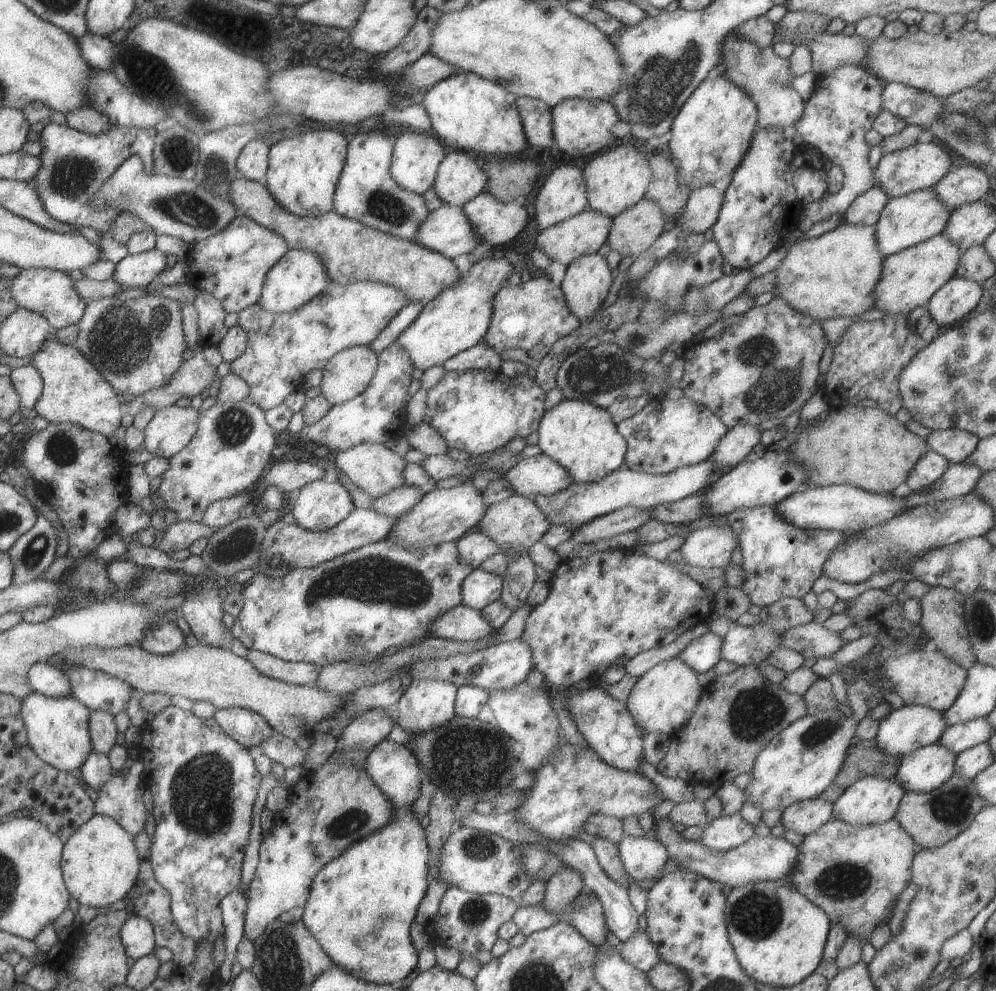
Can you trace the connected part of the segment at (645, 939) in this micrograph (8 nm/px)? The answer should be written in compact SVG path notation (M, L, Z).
M646 931L634 934L621 945L621 954L635 968L648 973L656 964L661 962L661 957L656 946L652 943Z

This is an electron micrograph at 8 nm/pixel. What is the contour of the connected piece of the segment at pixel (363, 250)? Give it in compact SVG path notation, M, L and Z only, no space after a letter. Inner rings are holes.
M244 176L240 179L235 179L230 184L228 199L230 199L233 207L235 207L241 215L248 216L257 224L281 235L286 240L289 249L307 249L318 254L328 272L329 279L332 280L333 283L348 285L359 281L377 281L402 290L409 297L409 302L420 302L426 300L432 301L434 298L437 298L444 289L455 285L461 277L460 272L452 263L452 259L431 249L426 249L414 241L398 239L374 228L370 229L368 226L364 226L364 224L356 220L341 216L338 212L335 212L334 209L314 217L300 217L287 212L274 199L266 184L260 183L259 181L246 179Z

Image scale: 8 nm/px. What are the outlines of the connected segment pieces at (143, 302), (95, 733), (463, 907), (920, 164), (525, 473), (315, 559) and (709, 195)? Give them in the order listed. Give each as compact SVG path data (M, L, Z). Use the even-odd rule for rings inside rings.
M144 295L139 299L128 298L124 301L118 296L95 299L87 304L84 317L77 326L79 332L73 346L120 395L142 395L168 384L183 364L182 356L188 348L183 332L182 306L161 295Z
M99 709L90 712L88 727L94 751L108 755L116 745L118 732L114 718L114 715Z
M451 887L443 895L438 917L430 925L431 936L436 943L442 943L456 951L476 952L492 951L499 938L498 930L502 924L512 921L519 904L510 898L493 893L470 893L459 887Z
M936 142L916 143L908 148L888 152L880 159L874 171L875 185L880 186L890 198L901 197L911 192L932 189L952 166L952 158L945 147Z
M541 453L536 457L527 457L520 459L519 462L506 473L505 478L510 482L517 495L525 495L534 499L537 495L554 495L564 491L574 483L572 476L558 462L555 462L550 456Z
M371 507L355 508L345 520L326 531L306 531L297 523L290 525L278 520L266 530L265 540L261 545L261 562L271 570L273 567L269 566L269 562L273 555L279 554L284 560L281 566L288 565L292 569L316 567L365 545L386 539L398 520L398 517L377 512Z
M712 185L692 190L683 214L674 219L688 233L704 234L716 223L725 200L725 193Z

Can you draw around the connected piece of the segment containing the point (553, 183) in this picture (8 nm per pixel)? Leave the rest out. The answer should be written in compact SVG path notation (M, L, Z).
M576 166L556 168L536 196L536 222L544 231L589 208L583 171Z

